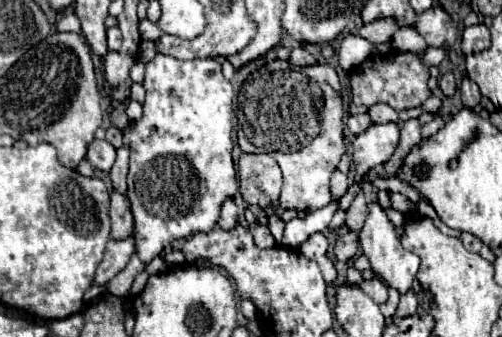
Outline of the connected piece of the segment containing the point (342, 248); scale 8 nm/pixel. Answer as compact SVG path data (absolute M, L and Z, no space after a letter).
M354 231L338 235L334 243L334 255L338 261L352 261L358 255L358 235Z

